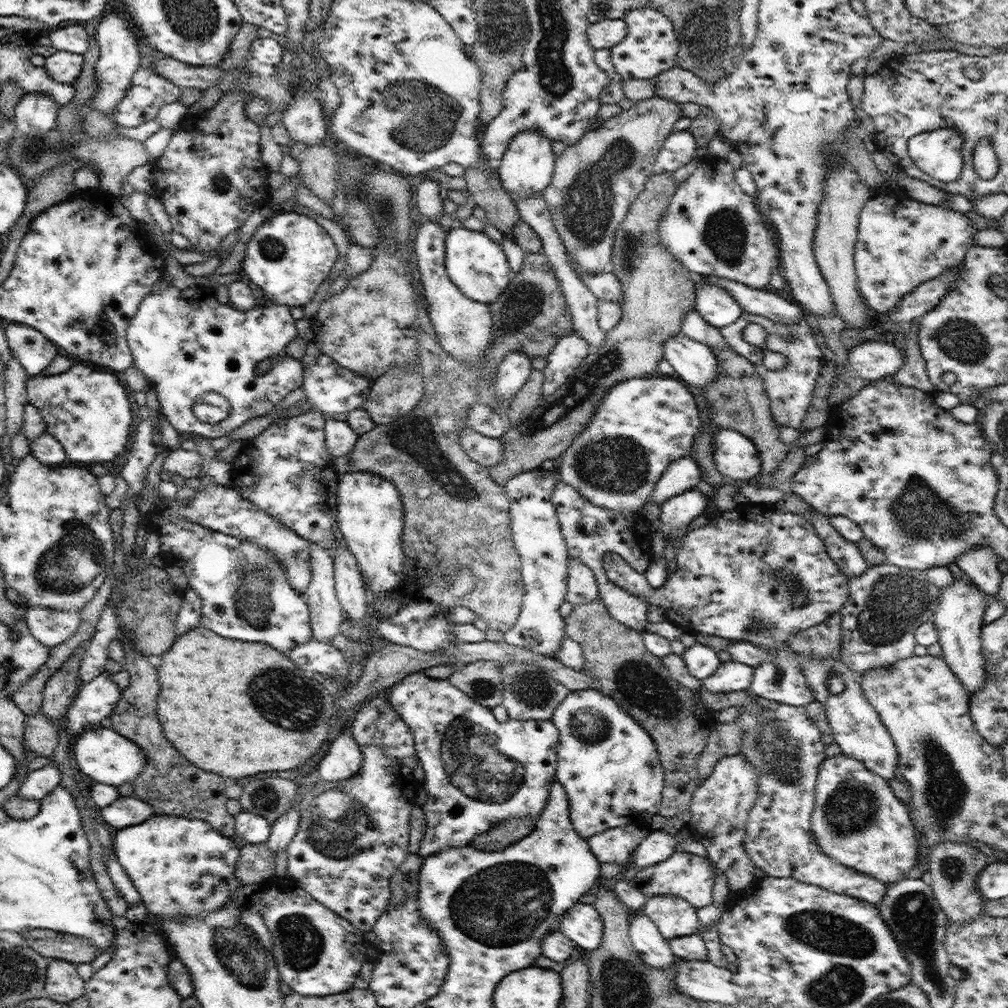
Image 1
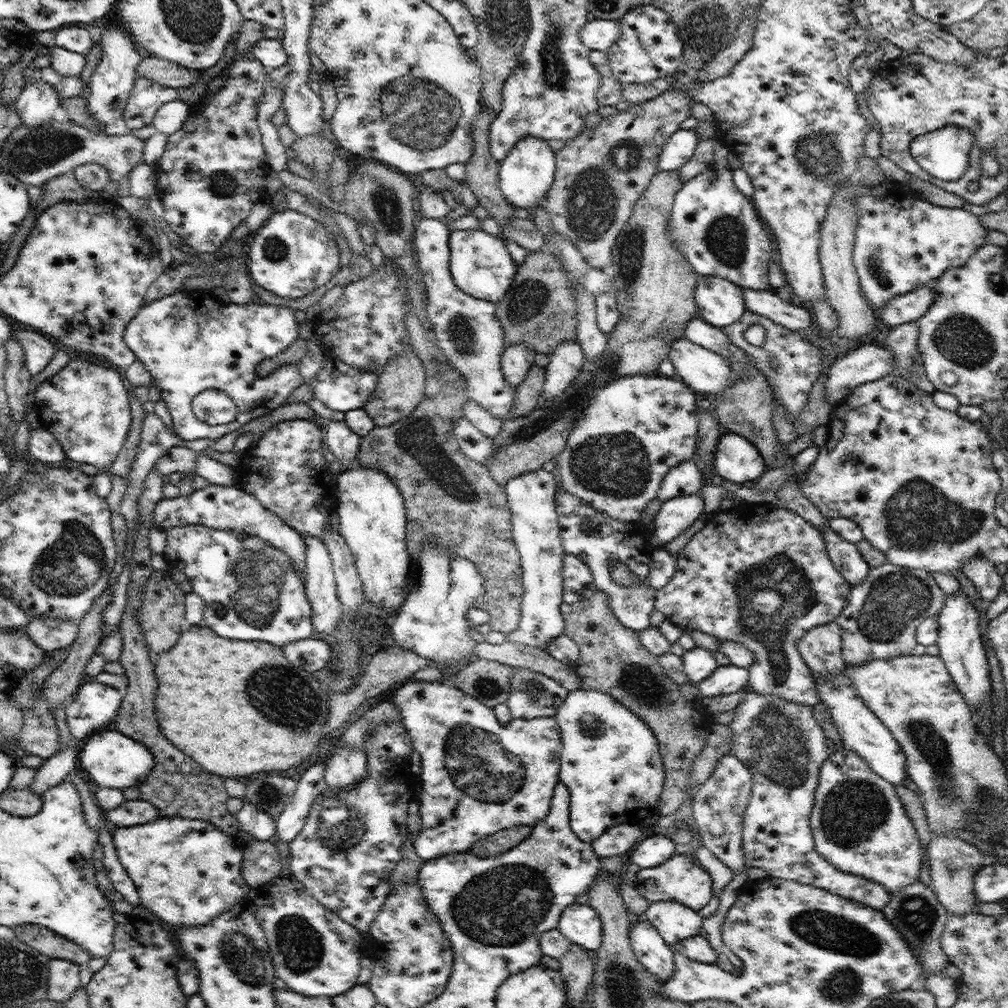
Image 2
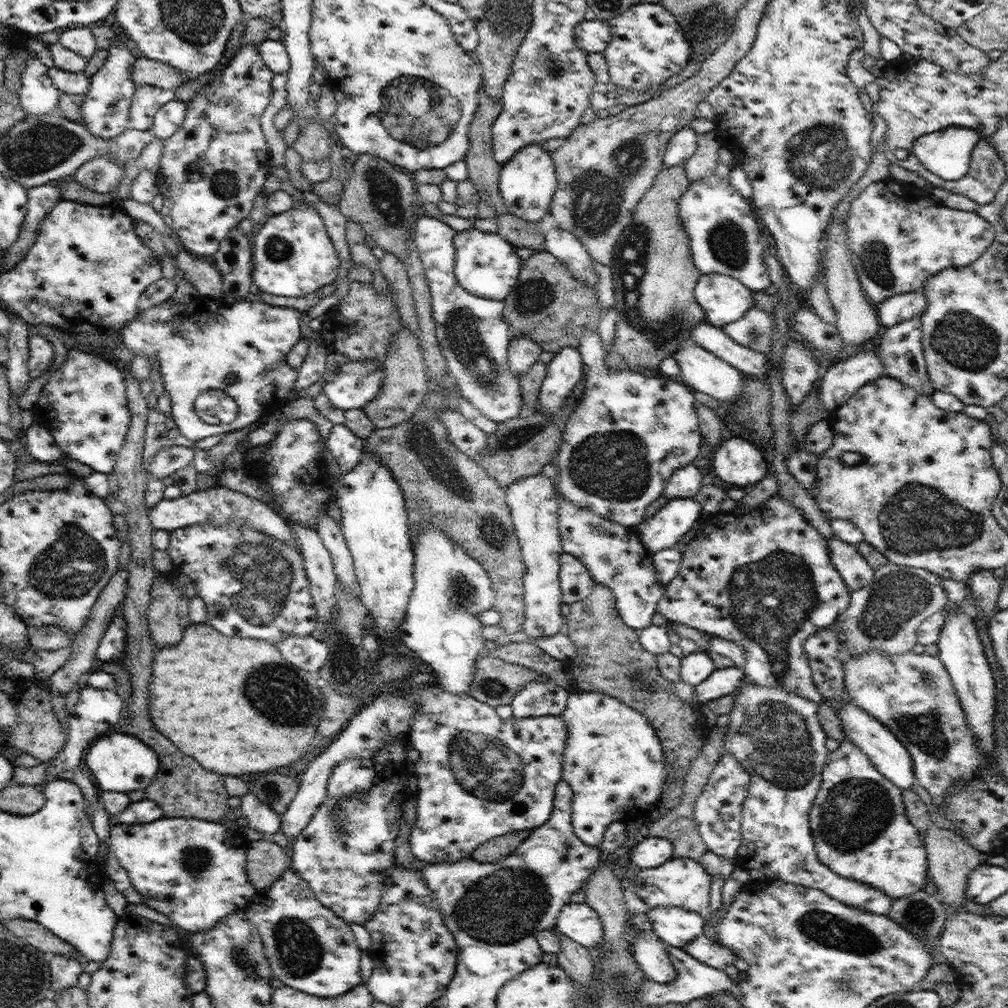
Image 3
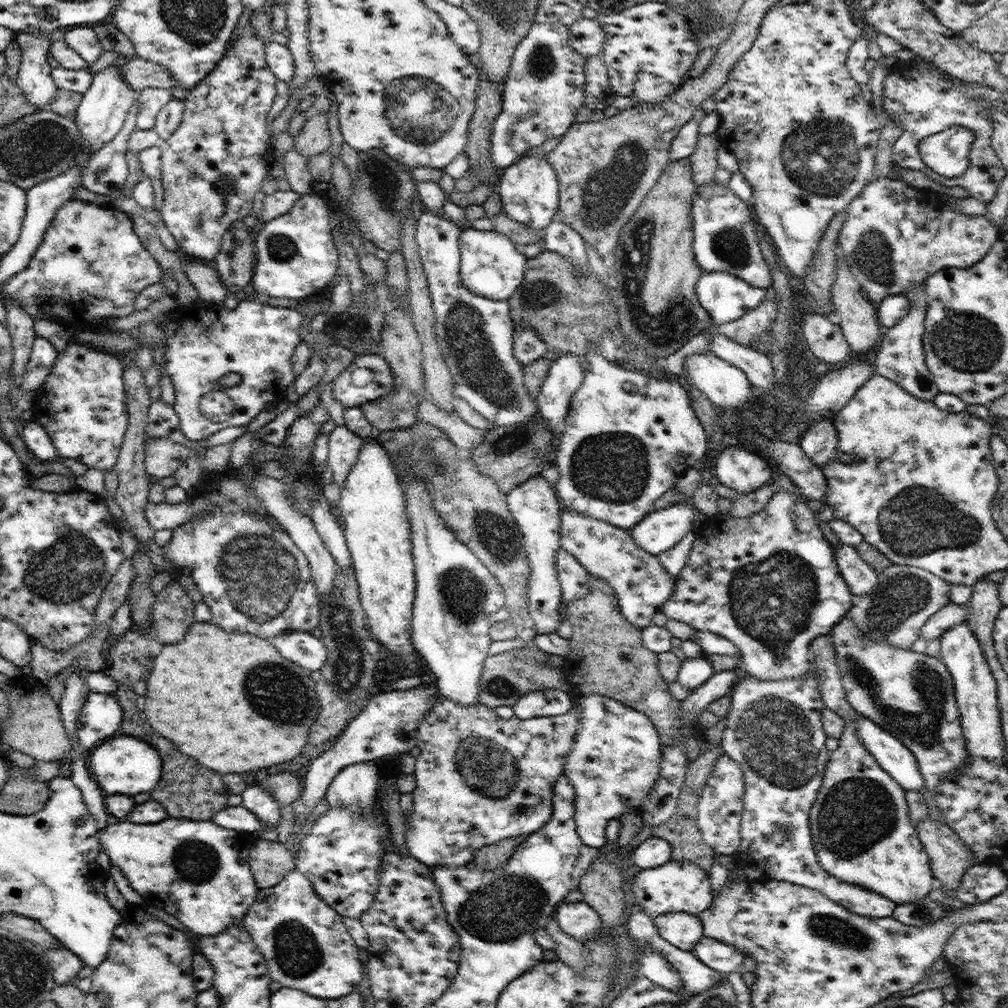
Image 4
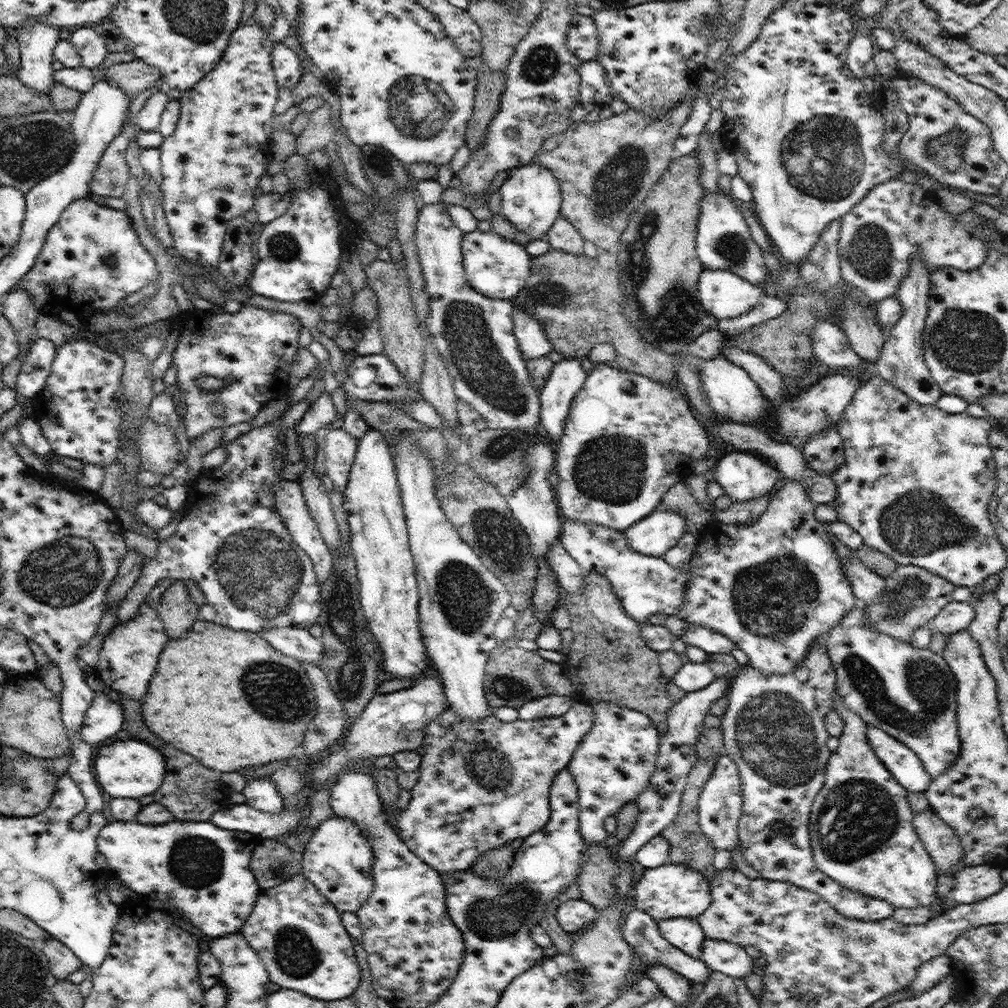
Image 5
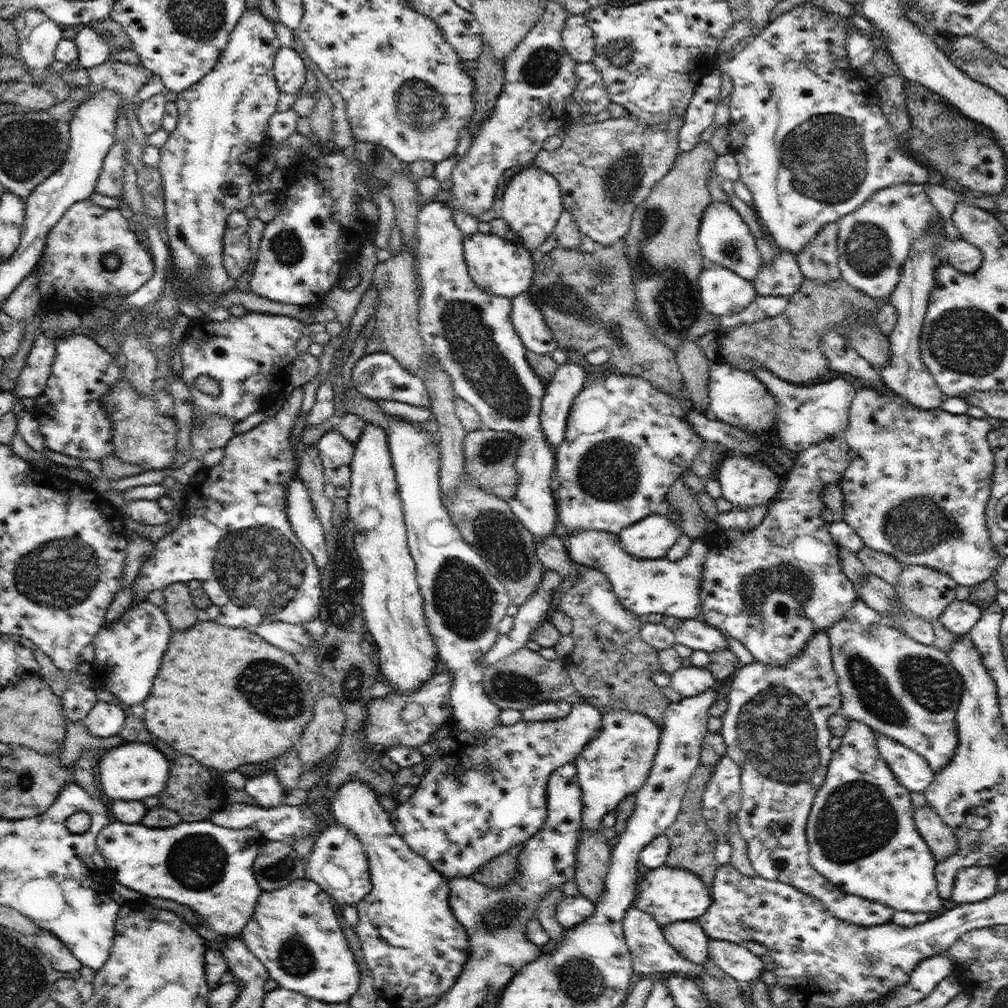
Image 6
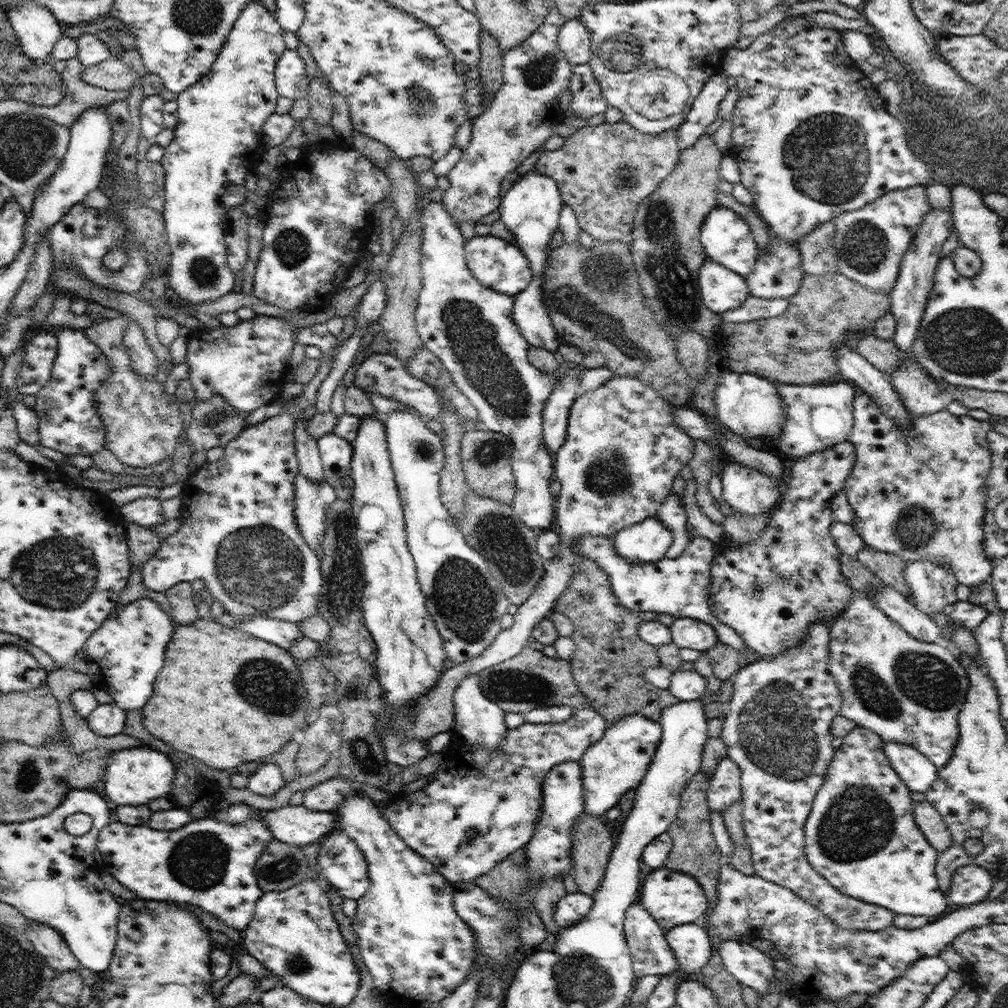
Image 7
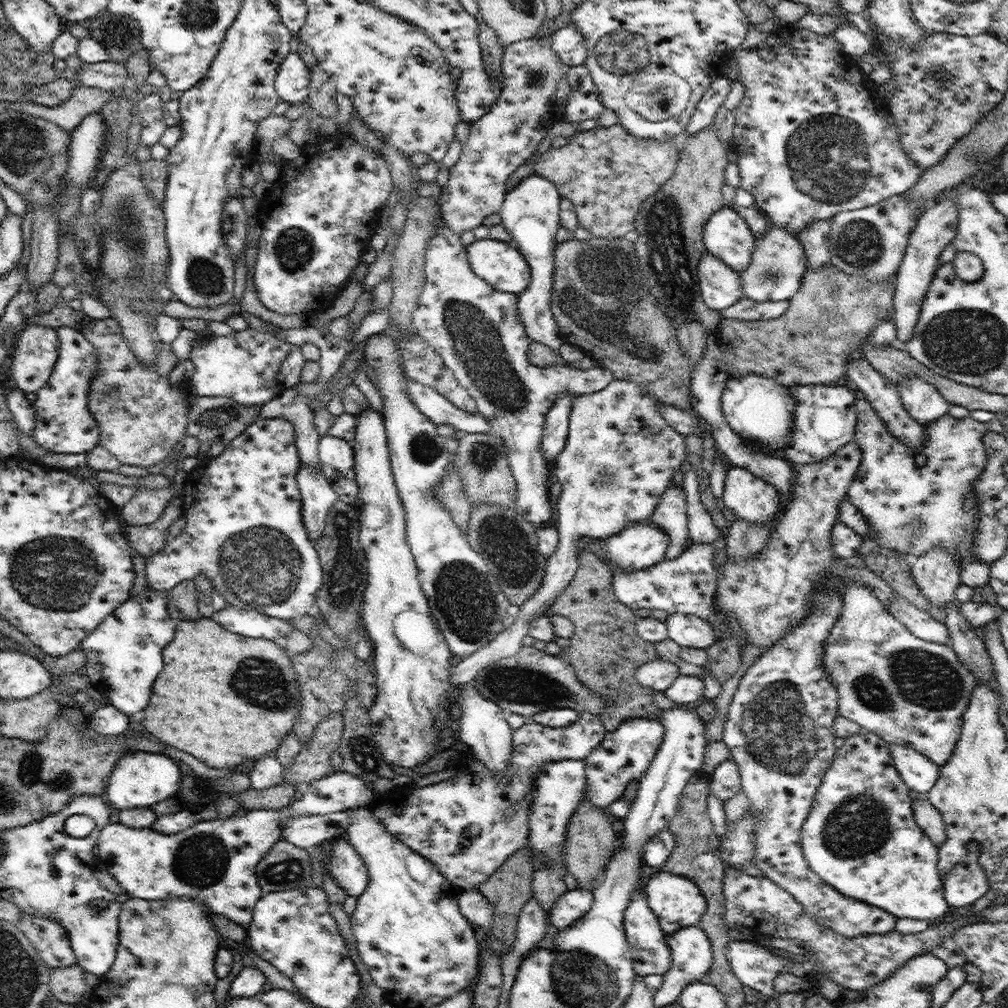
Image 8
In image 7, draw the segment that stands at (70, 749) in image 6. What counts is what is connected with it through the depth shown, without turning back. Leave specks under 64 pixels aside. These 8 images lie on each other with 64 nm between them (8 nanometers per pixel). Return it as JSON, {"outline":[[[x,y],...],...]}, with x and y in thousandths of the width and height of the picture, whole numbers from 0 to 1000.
{"outline":[[[56,663],[56,665],[49,667],[47,680],[51,683],[56,695],[58,695],[58,701],[60,702],[60,715],[67,728],[68,739],[71,741],[71,746],[74,748],[80,748],[86,744],[100,741],[110,745],[115,745],[120,743],[129,743],[131,741],[145,740],[143,736],[139,736],[136,732],[122,727],[115,728],[113,730],[99,730],[93,727],[88,722],[86,714],[74,705],[73,699],[69,694],[70,688],[74,685],[90,684],[92,682],[88,668],[82,669],[76,667],[72,663]]]}

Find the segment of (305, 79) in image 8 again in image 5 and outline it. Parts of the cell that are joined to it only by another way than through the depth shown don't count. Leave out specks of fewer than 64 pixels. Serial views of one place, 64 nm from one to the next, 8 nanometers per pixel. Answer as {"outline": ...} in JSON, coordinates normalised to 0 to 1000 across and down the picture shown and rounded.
{"outline":[[[274,41],[269,57],[275,84],[288,89],[292,87],[304,70],[296,54],[282,43]]]}

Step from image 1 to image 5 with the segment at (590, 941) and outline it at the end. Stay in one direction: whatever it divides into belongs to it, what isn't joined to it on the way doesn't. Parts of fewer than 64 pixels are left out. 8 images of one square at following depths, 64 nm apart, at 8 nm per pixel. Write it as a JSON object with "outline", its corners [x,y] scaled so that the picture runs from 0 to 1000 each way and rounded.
{"outline":[[[559,892],[553,902],[553,913],[563,926],[576,926],[583,918],[589,917],[594,906],[579,892]]]}

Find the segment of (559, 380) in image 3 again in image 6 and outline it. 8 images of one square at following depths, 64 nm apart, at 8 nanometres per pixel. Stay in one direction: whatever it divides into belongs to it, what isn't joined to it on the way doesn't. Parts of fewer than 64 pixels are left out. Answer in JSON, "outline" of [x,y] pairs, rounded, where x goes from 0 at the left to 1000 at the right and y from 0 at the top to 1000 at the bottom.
{"outline":[[[562,359],[550,369],[537,399],[537,425],[546,443],[554,443],[562,430],[563,412],[570,393],[580,384],[581,367]]]}

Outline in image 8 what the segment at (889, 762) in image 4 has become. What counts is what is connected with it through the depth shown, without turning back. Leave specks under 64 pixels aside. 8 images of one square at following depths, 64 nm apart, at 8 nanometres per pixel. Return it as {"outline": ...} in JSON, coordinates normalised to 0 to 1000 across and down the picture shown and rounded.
{"outline":[[[890,738],[882,741],[886,757],[899,781],[919,790],[933,771],[933,761],[906,742]]]}

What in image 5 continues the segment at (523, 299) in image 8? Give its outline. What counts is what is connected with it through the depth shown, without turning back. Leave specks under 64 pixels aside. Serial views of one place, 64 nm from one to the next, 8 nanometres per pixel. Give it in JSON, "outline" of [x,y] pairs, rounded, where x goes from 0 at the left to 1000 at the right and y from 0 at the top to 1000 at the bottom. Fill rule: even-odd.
{"outline":[[[534,159],[506,168],[495,187],[498,211],[514,228],[532,238],[538,237],[555,215],[558,195],[554,178]],[[510,306],[508,318],[509,331],[514,337],[516,351],[520,357],[543,353],[549,347],[530,311],[524,310],[522,306]]]}

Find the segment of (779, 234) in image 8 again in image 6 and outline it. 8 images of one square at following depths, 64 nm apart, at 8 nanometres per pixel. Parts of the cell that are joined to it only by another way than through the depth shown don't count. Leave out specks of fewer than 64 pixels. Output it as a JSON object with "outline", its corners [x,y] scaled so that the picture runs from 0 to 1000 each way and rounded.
{"outline":[[[770,248],[766,261],[756,261],[751,275],[745,279],[754,294],[776,294],[783,297],[798,278],[791,254]]]}

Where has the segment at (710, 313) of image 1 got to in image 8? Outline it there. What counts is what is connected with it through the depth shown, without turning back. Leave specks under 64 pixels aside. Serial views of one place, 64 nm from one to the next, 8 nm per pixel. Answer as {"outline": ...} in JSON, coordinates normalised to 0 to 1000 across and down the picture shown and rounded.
{"outline":[[[704,249],[694,256],[691,269],[697,300],[706,309],[716,310],[738,296],[733,271]]]}

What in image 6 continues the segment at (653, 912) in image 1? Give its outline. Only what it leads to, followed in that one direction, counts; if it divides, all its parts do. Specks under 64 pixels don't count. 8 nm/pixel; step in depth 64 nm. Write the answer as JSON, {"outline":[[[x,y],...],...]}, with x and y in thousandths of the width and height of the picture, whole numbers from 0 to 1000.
{"outline":[[[692,913],[667,915],[657,919],[661,933],[679,950],[690,956],[697,956],[703,950],[701,927]]]}

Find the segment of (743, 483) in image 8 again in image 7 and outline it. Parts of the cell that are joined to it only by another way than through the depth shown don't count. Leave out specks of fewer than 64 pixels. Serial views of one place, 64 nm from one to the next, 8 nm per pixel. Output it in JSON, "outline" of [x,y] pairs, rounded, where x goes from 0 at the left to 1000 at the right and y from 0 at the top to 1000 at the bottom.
{"outline":[[[727,456],[713,471],[717,482],[715,496],[731,509],[744,512],[763,509],[775,496],[777,483],[749,464]]]}

